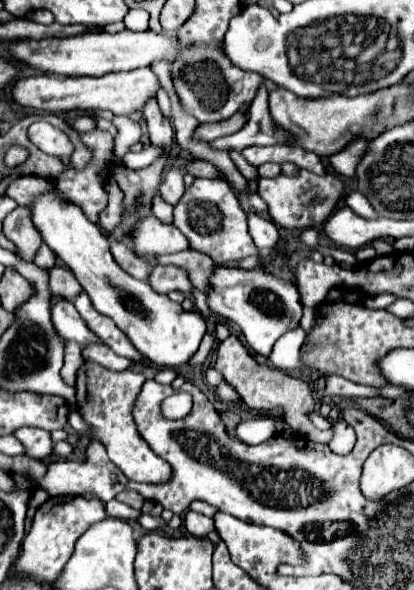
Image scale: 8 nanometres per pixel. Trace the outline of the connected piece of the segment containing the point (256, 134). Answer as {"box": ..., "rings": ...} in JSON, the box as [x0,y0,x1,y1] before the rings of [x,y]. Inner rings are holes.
{"box":[211,83,289,153],"rings":[[[263,83],[257,89],[257,99],[253,99],[251,103],[247,125],[229,137],[219,137],[217,141],[211,141],[211,146],[215,151],[231,153],[231,151],[243,151],[245,147],[253,147],[253,145],[285,143],[289,139],[287,133],[281,129],[277,129],[275,133],[275,125],[271,123],[265,95],[267,95],[267,87]]]}

